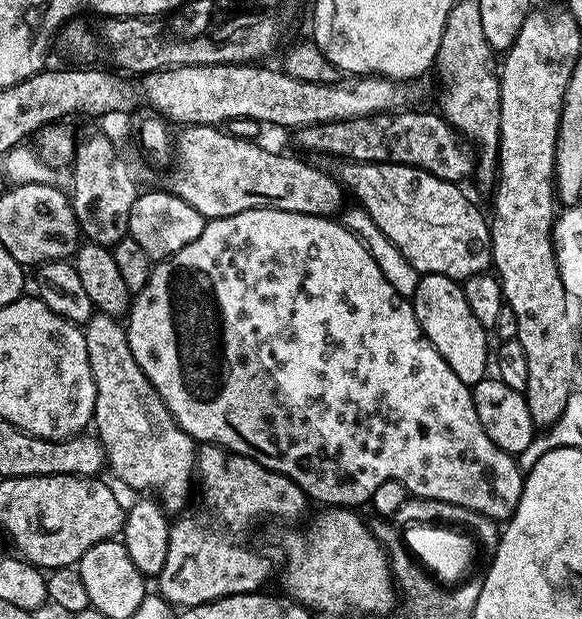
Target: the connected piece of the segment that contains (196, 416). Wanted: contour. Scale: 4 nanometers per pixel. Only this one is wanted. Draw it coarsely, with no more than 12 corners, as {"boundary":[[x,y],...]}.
{"boundary":[[207,220],[124,324],[174,421],[365,506],[524,472],[356,235]]}

